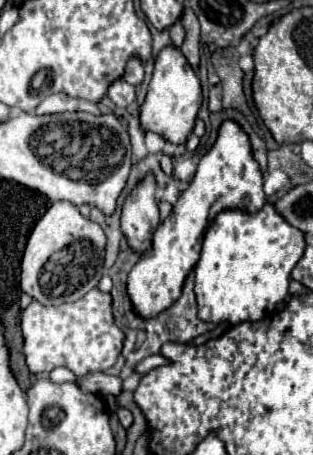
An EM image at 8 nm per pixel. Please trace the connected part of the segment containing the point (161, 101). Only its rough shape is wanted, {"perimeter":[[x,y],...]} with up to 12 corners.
{"perimeter":[[175,46],[155,58],[139,122],[171,144],[193,134],[195,70]]}

